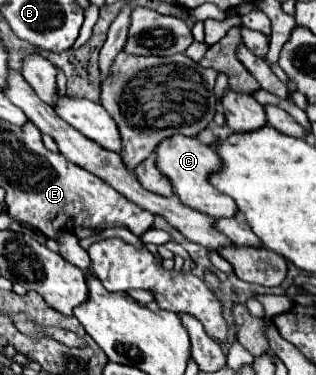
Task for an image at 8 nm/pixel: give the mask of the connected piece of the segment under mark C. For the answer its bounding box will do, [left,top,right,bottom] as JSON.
[155,135,237,221]

